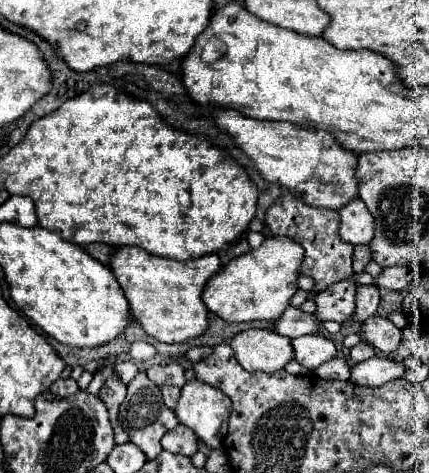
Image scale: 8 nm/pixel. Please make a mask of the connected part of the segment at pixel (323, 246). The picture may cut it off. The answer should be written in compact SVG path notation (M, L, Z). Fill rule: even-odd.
M283 192L265 214L265 226L275 236L287 236L293 242L301 244L305 250L303 262L301 262L301 274L313 278L313 294L323 292L331 288L335 282L341 282L349 276L353 276L351 268L351 256L353 256L353 244L347 244L339 236L339 212L335 210L321 210L307 206L301 198L295 198L291 192Z

